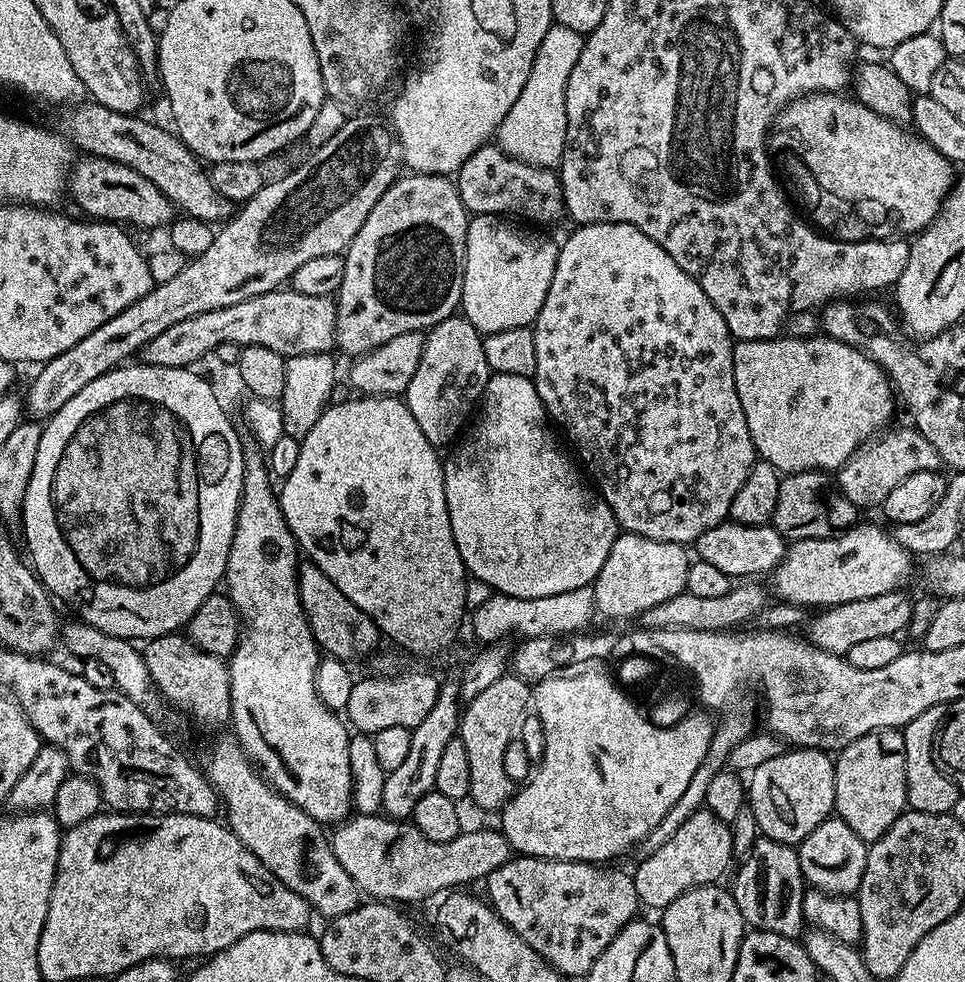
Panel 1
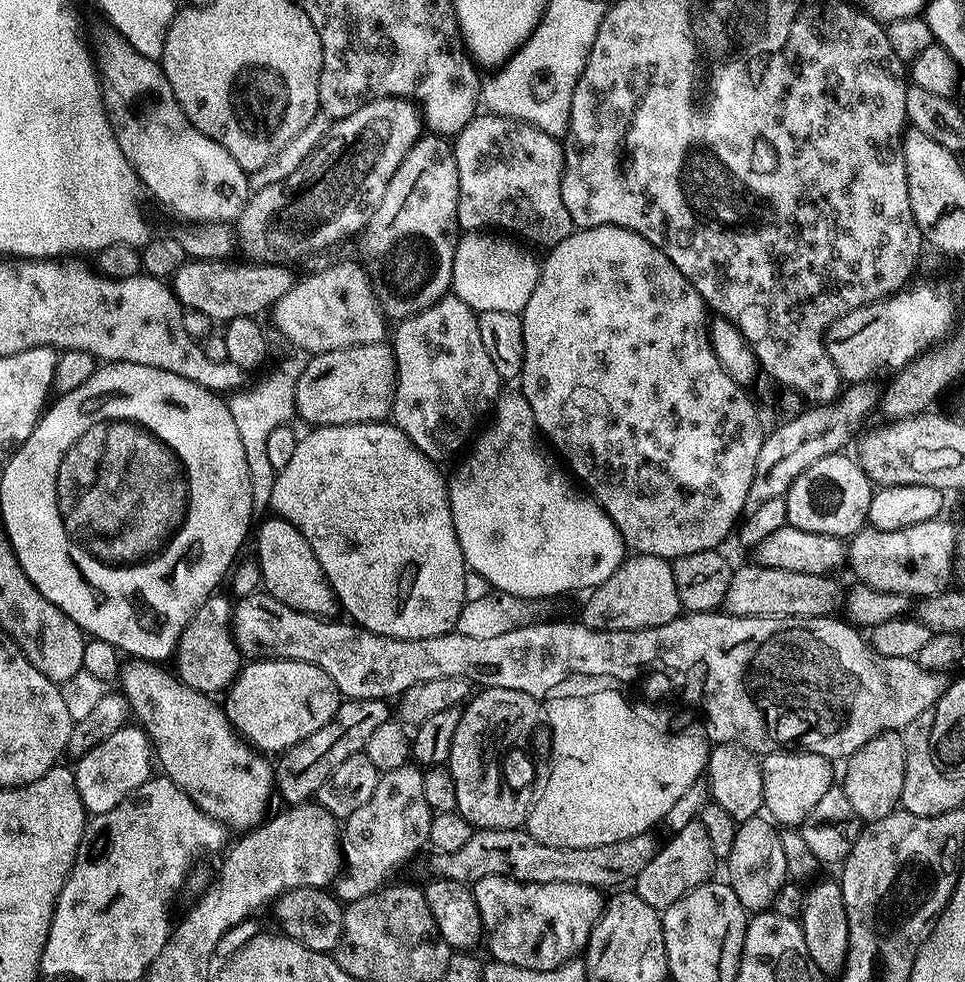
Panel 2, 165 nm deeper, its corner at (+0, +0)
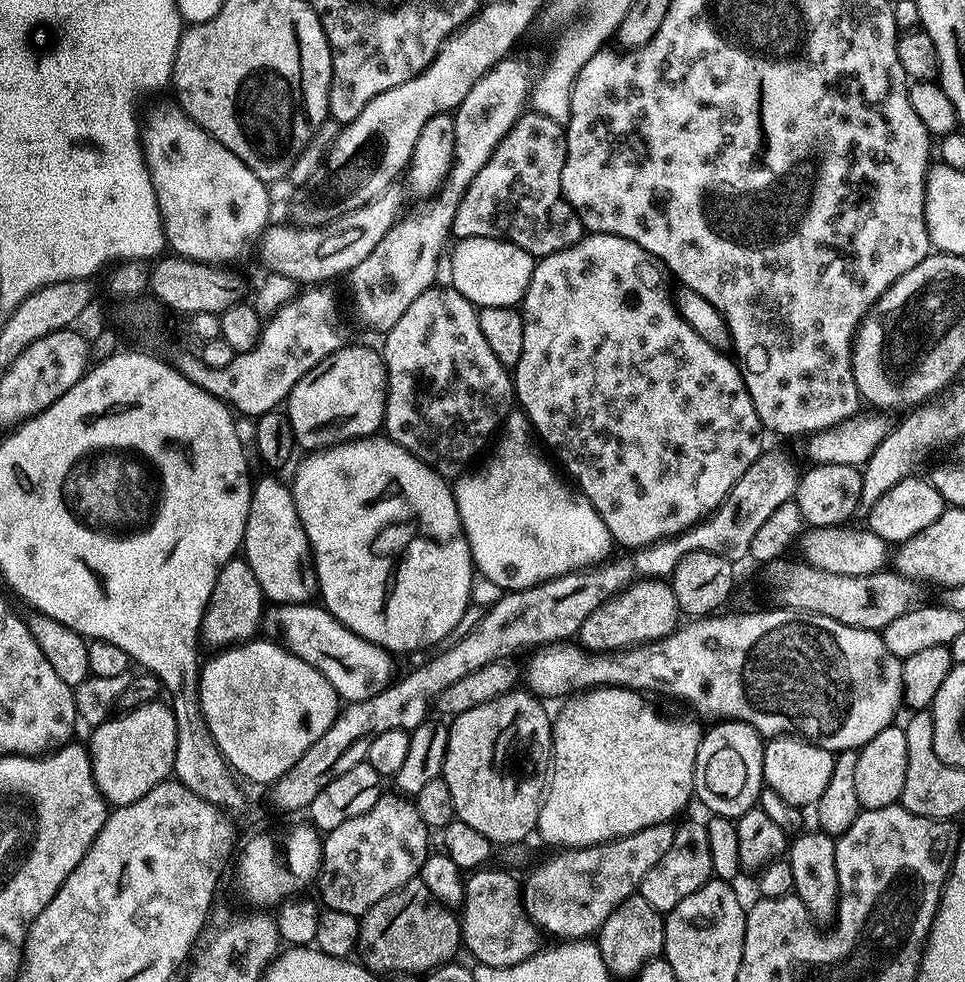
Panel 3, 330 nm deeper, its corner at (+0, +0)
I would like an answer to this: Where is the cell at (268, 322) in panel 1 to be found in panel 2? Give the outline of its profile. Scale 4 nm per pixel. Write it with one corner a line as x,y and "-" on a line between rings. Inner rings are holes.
355,259
344,260
341,264
332,264
329,268
324,268
321,272
316,272
313,276
308,276
299,279
294,286
294,290
290,290
290,294
285,294
272,309
270,309
270,317
276,323
276,328
293,344
293,349
299,350
304,354
319,354
322,352
333,352
334,350
342,350
343,348
352,348
356,344
379,344
385,339
384,337
384,324
386,325
385,317
381,314
380,310
376,307
376,296
372,293
372,284
368,281
368,275
364,273
363,267

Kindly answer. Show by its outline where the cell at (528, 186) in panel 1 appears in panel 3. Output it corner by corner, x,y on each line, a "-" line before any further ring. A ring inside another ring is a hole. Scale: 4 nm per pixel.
525,111
524,115
516,119
506,138
498,142
494,154
490,154
490,162
478,170
474,182
468,184
468,189
460,197
451,235
456,240
483,236
509,240
511,244
522,246
522,250
537,258
573,248
581,236
585,235
586,229
562,194
562,166
566,162
567,145
565,125
554,122
554,118
546,118
546,114
541,112

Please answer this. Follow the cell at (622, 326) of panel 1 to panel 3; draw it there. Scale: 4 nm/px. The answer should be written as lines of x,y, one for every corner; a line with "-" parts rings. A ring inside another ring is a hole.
605,232
585,234
573,248
539,257
522,301
522,358
518,358
514,369
514,396
535,435
541,441
544,439
556,451
557,458
564,463
563,471
592,503
594,510
598,510
613,541
617,545
628,546
627,549
630,550
674,536
711,515
730,494
738,478
742,478
742,474
746,474
746,470
750,470
750,466
754,466
754,462
762,454
762,425
754,410
754,402
744,385
739,363
731,359
728,361
721,349
710,346
706,338
690,330
688,323
676,311
669,295
667,298
660,289
660,272
662,273
661,265
644,252
638,242
630,242
630,238

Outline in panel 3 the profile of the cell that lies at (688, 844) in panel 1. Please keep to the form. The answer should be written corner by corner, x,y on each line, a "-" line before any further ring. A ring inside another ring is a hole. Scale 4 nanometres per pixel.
688,820
676,828
670,850
666,850
666,854
658,858
658,862
642,878
638,895
646,898
646,902
650,902
650,906
654,906
661,914
667,914
674,906
678,906
678,902
682,902
682,898
694,894
694,890
701,888
710,879
713,879
713,874
707,827
696,820

